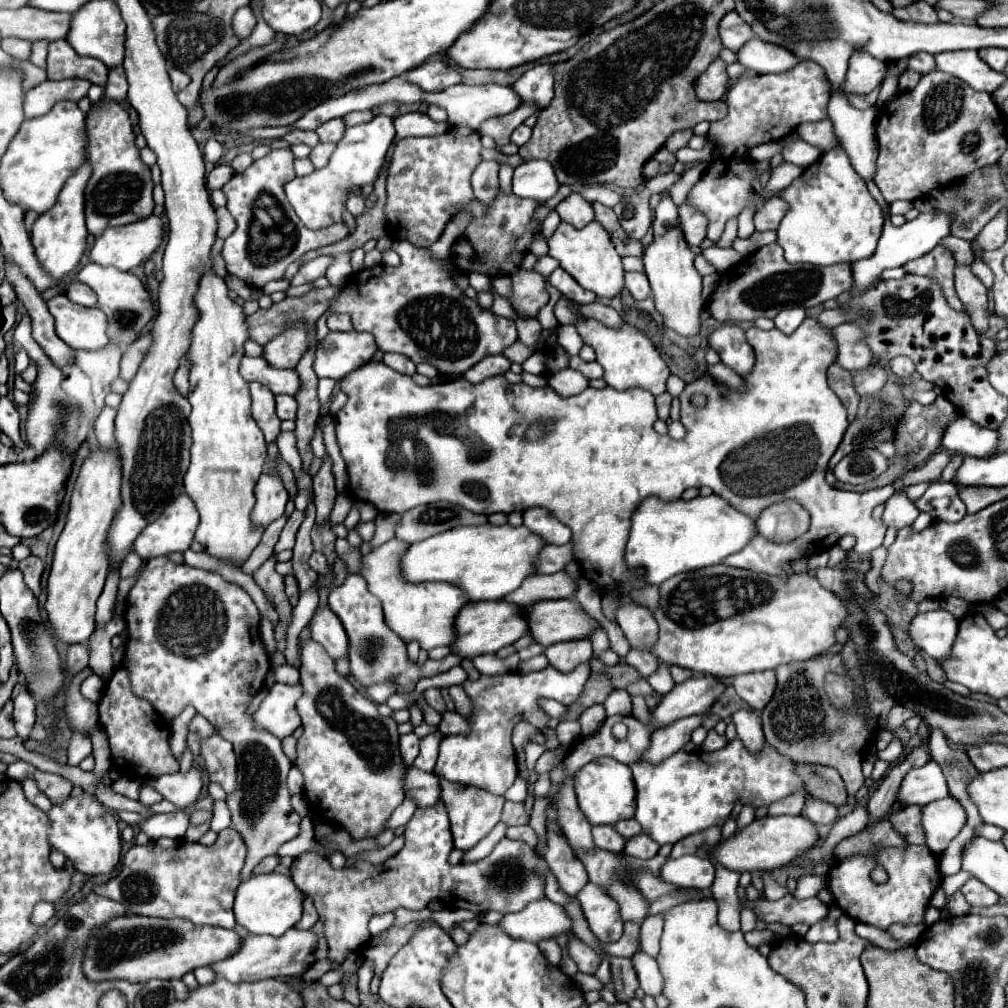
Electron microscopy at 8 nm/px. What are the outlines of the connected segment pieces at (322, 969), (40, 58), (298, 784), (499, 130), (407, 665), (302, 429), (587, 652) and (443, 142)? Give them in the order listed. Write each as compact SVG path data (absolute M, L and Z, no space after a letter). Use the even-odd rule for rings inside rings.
M442 801L432 807L416 809L406 825L404 839L406 843L402 851L380 865L360 861L334 869L330 861L318 853L298 855L292 881L314 901L318 915L324 919L324 931L330 947L328 959L314 963L302 975L304 981L318 981L332 969L332 963L342 963L346 955L356 949L356 945L362 945L370 937L368 921L374 915L392 913L396 909L420 911L428 907L430 899L438 899L446 909L468 909L476 915L498 911L506 915L522 911L532 901L546 899L544 881L548 865L544 857L524 841L504 837L488 857L476 863L450 865L448 855L454 849L454 839L448 811Z
M36 41L32 43L32 55L30 61L38 67L46 67L46 49L48 49L48 41Z
M292 767L288 773L288 789L290 793L302 793L302 777L296 767Z
M528 101L524 105L520 105L520 109L512 111L510 115L504 115L504 117L494 117L492 121L484 121L484 125L480 125L478 133L480 135L490 135L496 143L496 151L500 151L504 145L510 143L510 135L512 131L526 119L530 117L532 113L538 111L538 105Z
M348 574L344 584L330 591L328 605L340 617L340 621L348 633L348 639L350 639L348 661L350 661L352 675L366 687L394 677L394 681L398 683L398 693L408 693L416 687L418 679L444 673L450 667L460 665L460 661L462 661L462 657L458 657L458 655L448 655L444 659L428 659L422 665L422 669L416 663L410 663L410 659L406 655L406 643L400 641L400 637L394 637L394 633L386 627L380 601L366 589L366 581L360 575Z
M312 337L312 345L310 345L310 351L304 353L304 357L300 359L300 363L296 365L296 371L300 373L300 393L296 395L296 401L298 401L298 417L296 417L296 447L300 451L300 457L304 461L302 469L308 471L308 465L310 461L314 459L308 443L312 439L312 433L314 433L314 427L320 419L320 401L318 401L318 377L312 369L312 361L314 361L314 347L316 347L316 339Z
M588 637L566 641L566 643L556 643L556 645L546 647L544 655L548 657L554 669L572 671L576 665L580 665L580 661L592 659L592 643Z
M454 127L434 137L408 137L396 145L388 169L386 219L394 239L406 239L416 247L432 245L454 215L454 205L474 199L470 187L472 169L481 162L480 135L468 127Z

